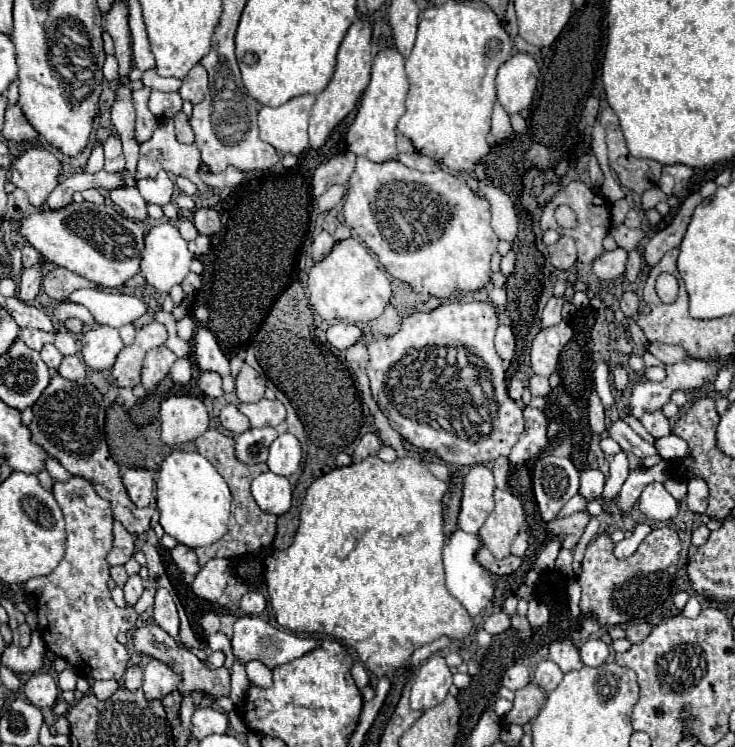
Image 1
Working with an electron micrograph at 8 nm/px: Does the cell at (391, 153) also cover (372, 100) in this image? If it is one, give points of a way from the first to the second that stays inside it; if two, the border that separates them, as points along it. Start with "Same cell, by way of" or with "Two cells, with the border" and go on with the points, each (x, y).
Same cell, by way of (378, 129)

